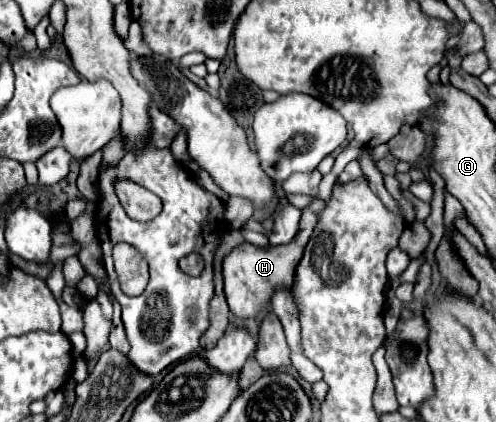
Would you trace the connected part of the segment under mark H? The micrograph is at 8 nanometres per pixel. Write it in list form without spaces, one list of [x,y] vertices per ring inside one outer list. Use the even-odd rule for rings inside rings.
[[[313,199],[301,213],[303,221],[299,223],[299,231],[295,239],[289,245],[279,245],[279,247],[257,247],[247,243],[247,247],[233,247],[227,257],[223,259],[223,281],[225,281],[225,297],[229,303],[229,309],[233,315],[241,319],[249,319],[255,313],[263,309],[271,309],[271,297],[277,287],[293,285],[293,275],[295,267],[303,255],[303,249],[313,233],[313,229],[319,223],[319,213],[327,207],[327,201],[323,199]]]

